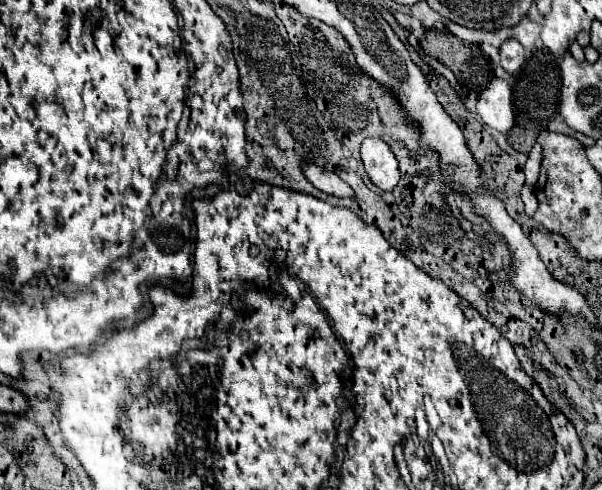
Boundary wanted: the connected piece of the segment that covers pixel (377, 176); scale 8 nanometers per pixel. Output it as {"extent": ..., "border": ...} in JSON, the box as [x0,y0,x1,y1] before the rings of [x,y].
{"extent":[361,137,399,191],"border":[[[369,137],[361,143],[361,161],[373,185],[383,191],[393,191],[399,183],[399,165],[389,145],[377,137]]]}

